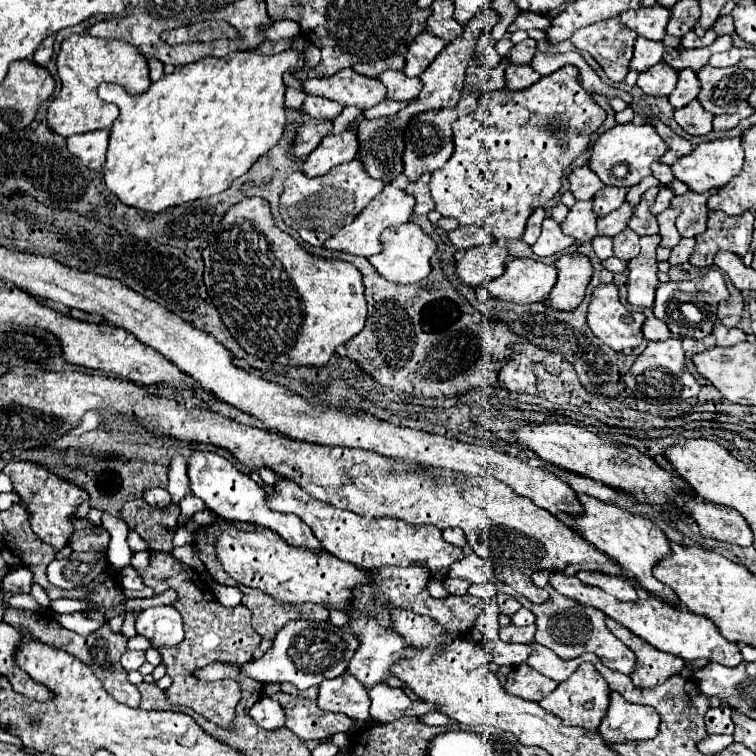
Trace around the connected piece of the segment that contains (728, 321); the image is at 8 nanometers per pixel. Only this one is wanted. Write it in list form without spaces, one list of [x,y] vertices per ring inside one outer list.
[[[724,279],[724,281],[726,281],[730,297],[728,297],[728,301],[718,303],[718,319],[726,327],[736,327],[744,313],[744,299],[742,299],[742,293],[732,283],[728,283],[728,279]]]

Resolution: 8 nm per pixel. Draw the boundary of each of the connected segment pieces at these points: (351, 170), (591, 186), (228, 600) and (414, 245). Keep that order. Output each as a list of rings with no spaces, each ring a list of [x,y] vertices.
[[[358,159],[334,167],[328,175],[322,177],[306,177],[296,171],[284,181],[284,193],[280,197],[280,215],[288,227],[298,231],[298,235],[314,245],[322,247],[326,239],[336,235],[342,227],[352,223],[362,209],[384,189],[386,183],[382,179],[372,179],[366,175],[366,169]]]
[[[590,165],[574,169],[570,173],[568,181],[570,181],[570,191],[574,193],[576,199],[592,199],[596,195],[596,191],[604,187],[604,183],[598,179],[598,175],[594,175],[594,171],[590,171]]]
[[[214,585],[212,589],[216,589],[216,599],[218,603],[222,603],[224,607],[236,607],[242,601],[242,593],[238,587],[224,587],[224,585]]]
[[[404,223],[404,225],[398,225],[398,227],[386,229],[382,233],[382,245],[384,245],[384,249],[378,255],[368,257],[368,261],[388,281],[394,281],[394,283],[418,283],[420,279],[430,275],[430,271],[432,271],[430,259],[432,259],[432,255],[436,253],[438,247],[436,247],[436,241],[428,233],[424,233],[416,223]]]

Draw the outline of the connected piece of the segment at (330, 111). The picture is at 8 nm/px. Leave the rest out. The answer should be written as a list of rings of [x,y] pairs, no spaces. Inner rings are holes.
[[[306,95],[302,107],[314,119],[334,119],[344,109],[336,101],[330,101],[330,99],[324,99],[324,97],[316,97],[316,95]]]

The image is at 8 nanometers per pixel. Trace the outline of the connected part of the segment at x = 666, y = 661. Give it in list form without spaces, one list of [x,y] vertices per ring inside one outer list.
[[[608,617],[606,625],[638,657],[636,669],[630,675],[632,683],[636,687],[644,687],[644,683],[648,687],[656,687],[658,683],[666,683],[666,679],[670,679],[670,675],[678,675],[684,669],[684,665],[686,665],[684,659],[674,657],[670,653],[664,653],[664,651],[658,651],[656,647],[638,639],[632,631],[626,631],[626,627],[622,627],[620,623],[614,623],[614,619]]]

